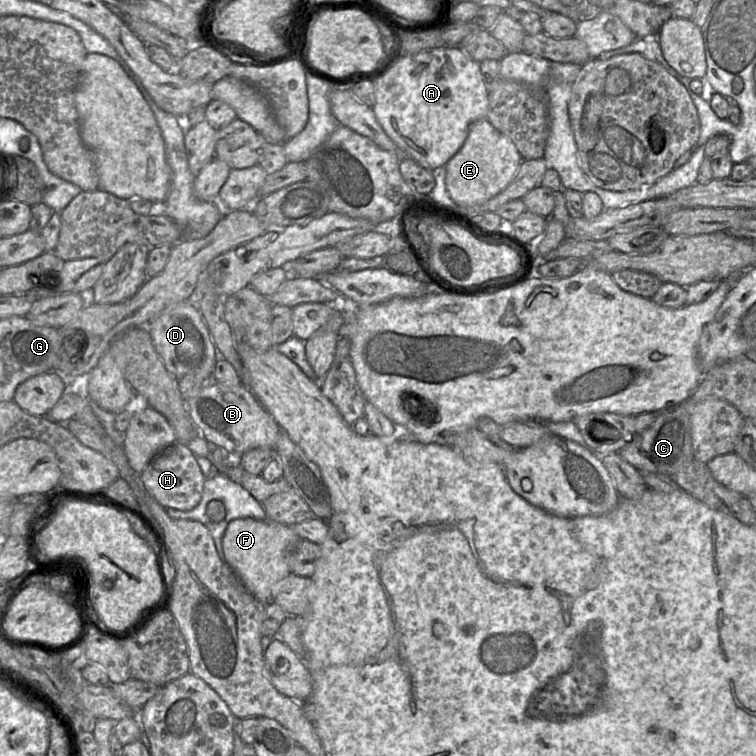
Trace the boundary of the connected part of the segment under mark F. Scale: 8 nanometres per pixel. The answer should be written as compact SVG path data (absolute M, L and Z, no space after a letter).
M238 518L229 522L222 539L222 547L226 563L238 576L246 590L262 603L269 604L272 602L273 586L291 573L289 551L297 539L303 538L297 537L288 525L270 519Z

